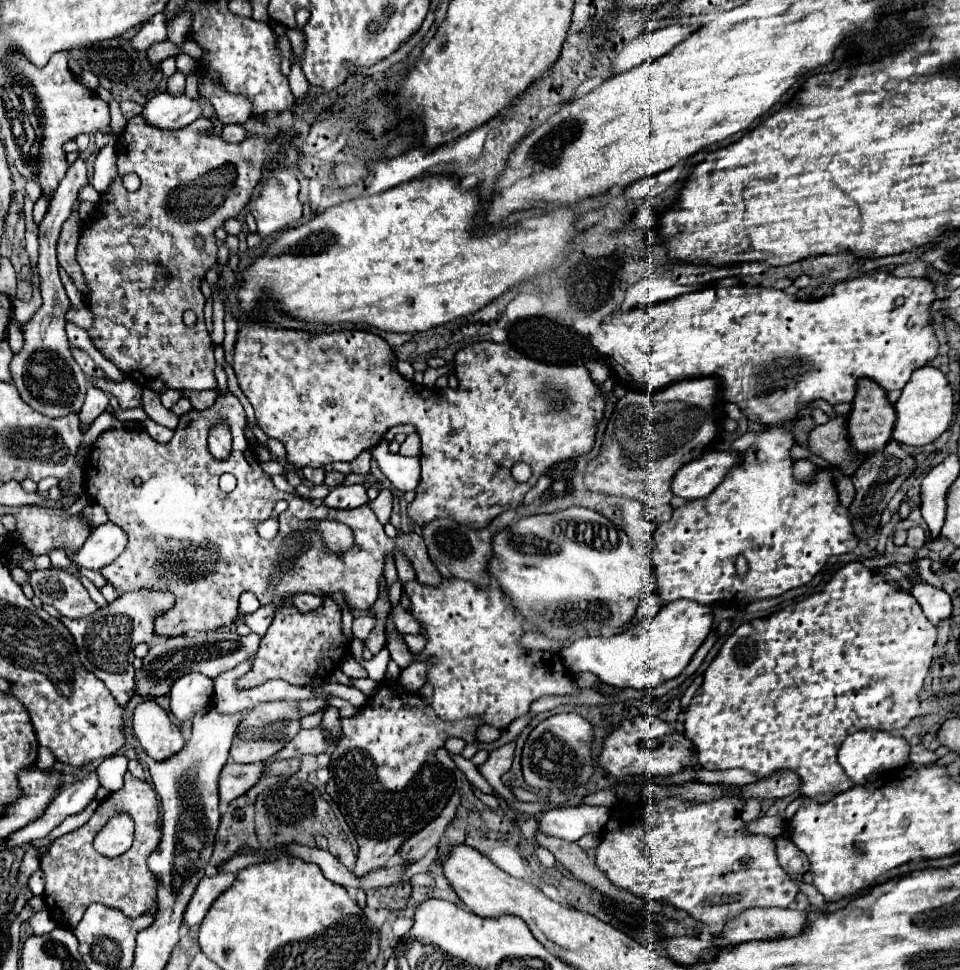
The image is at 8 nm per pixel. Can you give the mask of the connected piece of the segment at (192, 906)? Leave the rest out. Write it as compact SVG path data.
M218 872L216 876L206 876L204 880L200 880L194 896L188 902L188 908L184 912L184 920L182 924L186 924L188 928L196 926L202 922L204 914L208 912L208 908L212 906L212 902L226 890L232 886L232 882L236 880L234 874L230 872Z

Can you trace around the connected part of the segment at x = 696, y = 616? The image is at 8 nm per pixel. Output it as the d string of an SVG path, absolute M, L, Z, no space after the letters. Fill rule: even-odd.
M676 600L672 604L666 604L654 620L642 622L640 628L630 628L630 630L616 634L616 636L610 636L610 638L604 638L604 636L578 638L568 648L560 650L560 658L564 660L564 664L568 666L568 670L572 674L592 672L608 686L616 686L616 688L656 688L656 686L676 678L688 666L694 652L700 648L700 644L710 634L712 622L714 622L714 614L712 614L710 606L704 606L704 604L698 604L698 602L692 602L692 600Z

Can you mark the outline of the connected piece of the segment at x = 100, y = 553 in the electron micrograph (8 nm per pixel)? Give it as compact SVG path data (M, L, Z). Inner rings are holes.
M106 522L90 532L84 546L80 550L76 550L70 556L70 560L78 568L100 570L106 564L110 564L112 560L116 560L116 556L120 556L120 552L124 552L126 540L128 538L122 528L116 528L116 524Z

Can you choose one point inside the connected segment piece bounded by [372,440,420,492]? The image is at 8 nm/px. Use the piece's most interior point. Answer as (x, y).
(404, 473)

